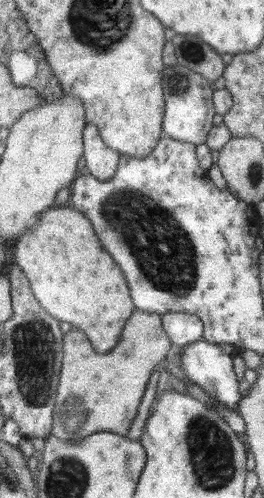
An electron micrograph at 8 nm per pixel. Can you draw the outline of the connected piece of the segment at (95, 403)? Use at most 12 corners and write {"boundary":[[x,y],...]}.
{"boundary":[[135,309],[99,354],[65,334],[52,435],[127,435],[171,340]]}

